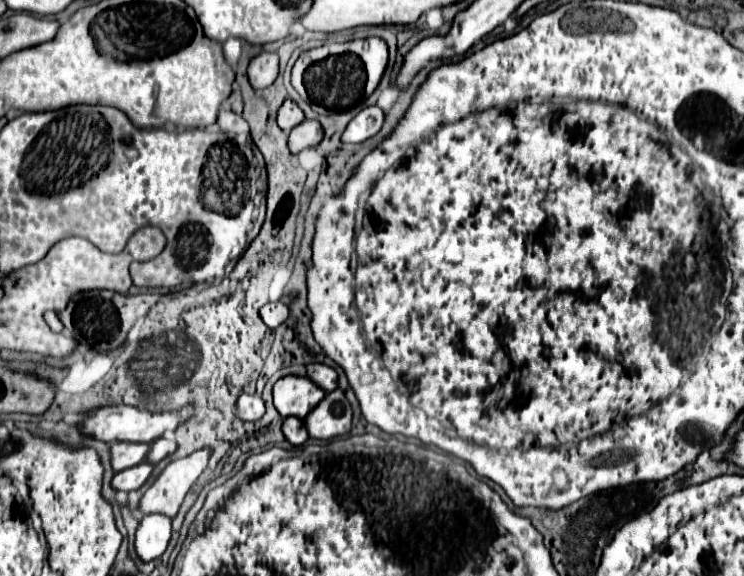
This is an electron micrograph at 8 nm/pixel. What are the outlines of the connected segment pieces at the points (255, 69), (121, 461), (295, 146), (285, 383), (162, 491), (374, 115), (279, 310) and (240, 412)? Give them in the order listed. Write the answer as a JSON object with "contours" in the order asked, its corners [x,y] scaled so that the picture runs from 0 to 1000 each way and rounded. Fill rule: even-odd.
{"contours":[[[[349,92],[333,113],[333,137],[341,158],[358,155],[374,134],[374,92]]],[[[169,766],[153,769],[148,776],[148,804],[151,804],[153,821],[191,804],[199,780],[202,776],[196,769],[169,769]]],[[[406,210],[401,220],[395,220],[390,227],[390,238],[387,238],[387,259],[390,266],[403,266],[406,259],[414,259],[414,255],[422,255],[433,245],[435,238],[435,227],[430,220],[427,210]]],[[[387,651],[371,661],[366,675],[368,707],[379,724],[409,727],[435,689],[438,682],[422,668],[414,655]]],[[[269,780],[247,797],[228,800],[220,818],[207,832],[199,852],[191,859],[185,873],[185,887],[194,894],[218,891],[223,898],[234,898],[245,877],[247,859],[255,852],[261,835],[280,807],[282,783]]],[[[492,186],[487,189],[465,220],[460,245],[462,248],[487,248],[495,238],[503,238],[516,210],[516,196],[511,186]]],[[[371,523],[371,526],[358,526],[352,536],[349,536],[349,550],[352,557],[363,568],[363,571],[371,571],[376,561],[382,561],[387,554],[390,540],[387,533],[379,526],[379,523]]],[[[325,682],[317,700],[317,724],[325,731],[347,731],[355,720],[355,696],[347,686]]]]}

